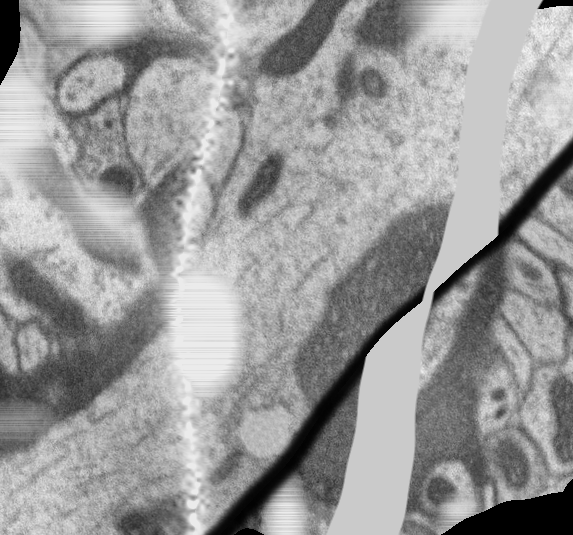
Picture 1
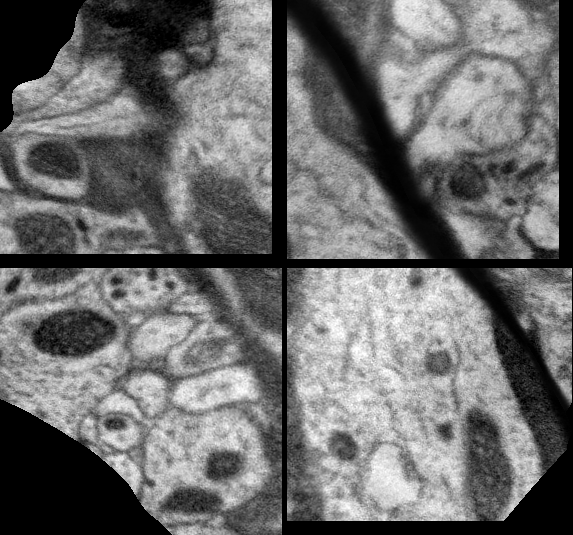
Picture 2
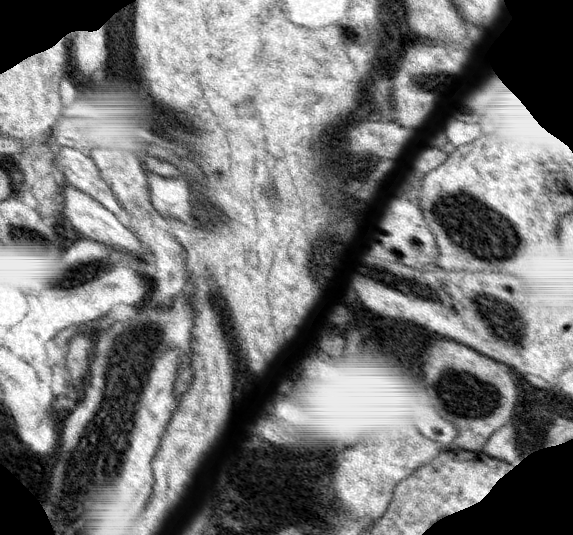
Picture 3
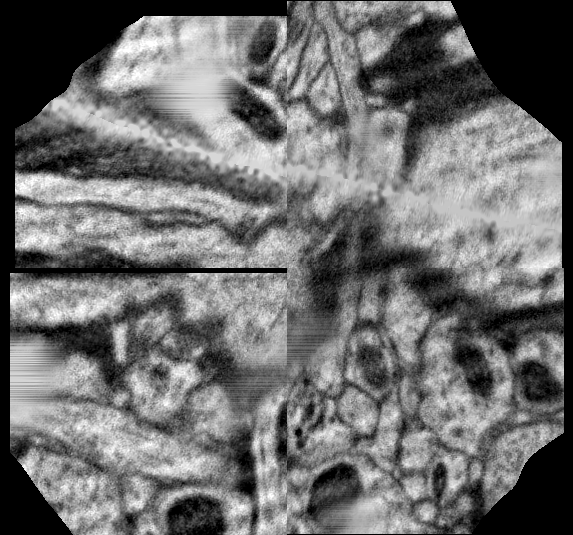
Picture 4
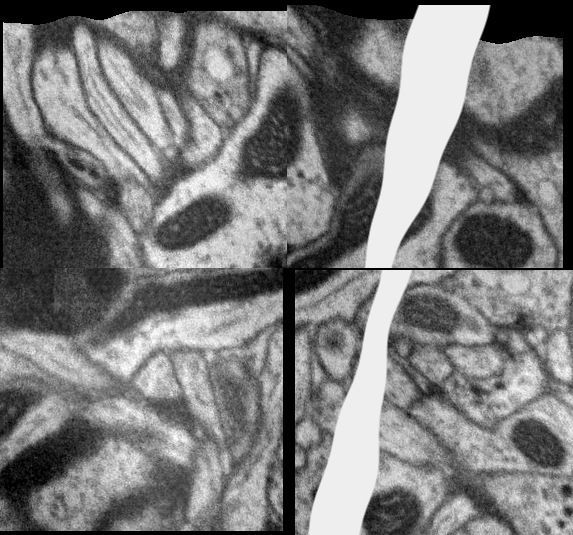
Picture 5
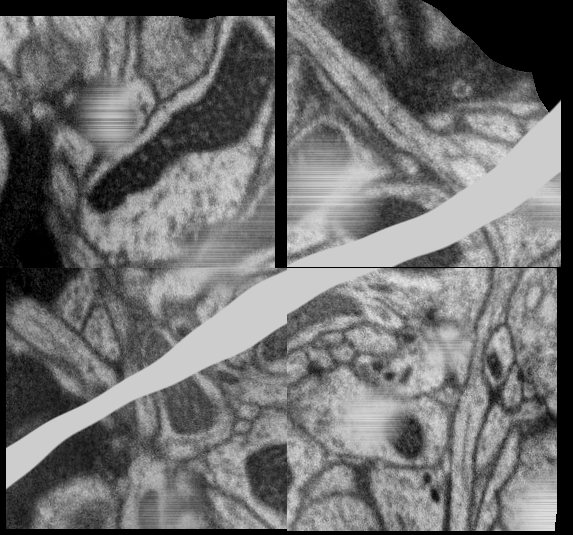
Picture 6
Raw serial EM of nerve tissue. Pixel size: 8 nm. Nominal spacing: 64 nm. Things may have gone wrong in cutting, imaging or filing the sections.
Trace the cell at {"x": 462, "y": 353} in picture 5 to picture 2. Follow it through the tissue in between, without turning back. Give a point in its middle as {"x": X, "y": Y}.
{"x": 156, "y": 335}

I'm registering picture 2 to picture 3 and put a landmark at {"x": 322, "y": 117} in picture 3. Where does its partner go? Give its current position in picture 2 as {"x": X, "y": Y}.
{"x": 336, "y": 367}

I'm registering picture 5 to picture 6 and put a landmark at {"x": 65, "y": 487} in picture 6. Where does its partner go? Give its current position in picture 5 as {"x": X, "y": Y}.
{"x": 124, "y": 505}

